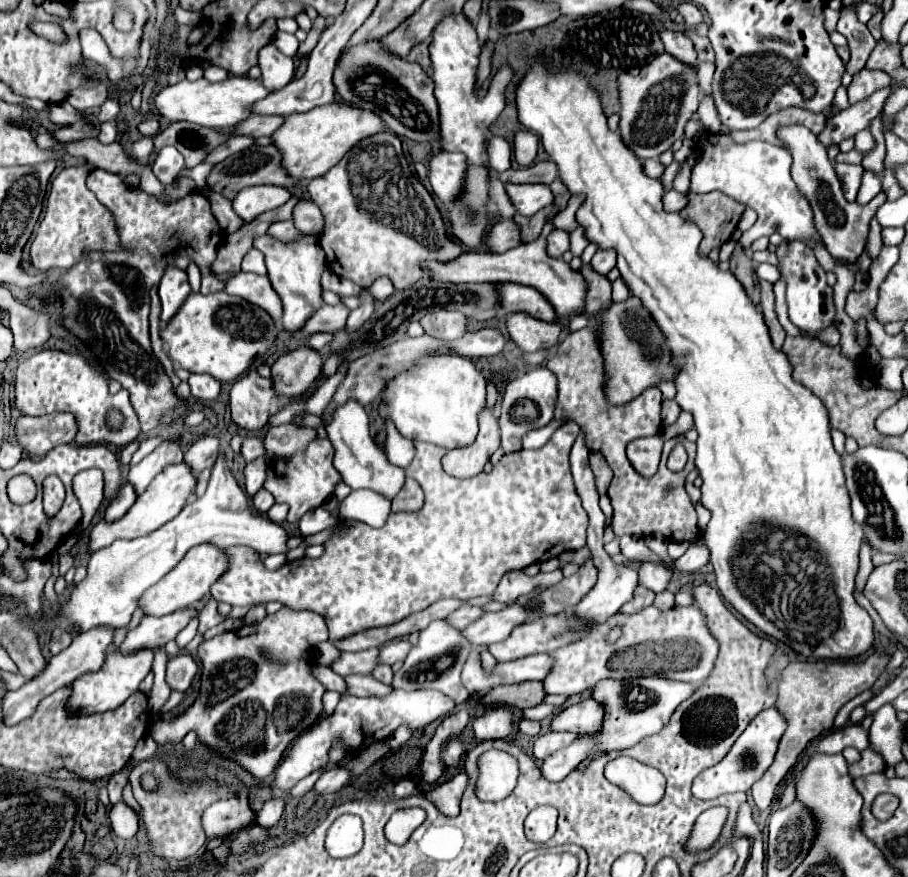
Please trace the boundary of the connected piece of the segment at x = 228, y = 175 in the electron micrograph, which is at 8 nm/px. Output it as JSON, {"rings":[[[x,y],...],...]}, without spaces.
{"rings":[[[253,145],[251,149],[245,149],[241,153],[235,153],[231,157],[227,157],[225,161],[217,163],[215,169],[211,171],[209,179],[207,179],[207,187],[215,187],[219,189],[219,193],[223,193],[225,197],[235,199],[235,195],[251,185],[281,185],[281,187],[295,187],[299,181],[295,177],[291,177],[285,167],[283,167],[283,157],[279,153],[279,149],[275,145]]]}

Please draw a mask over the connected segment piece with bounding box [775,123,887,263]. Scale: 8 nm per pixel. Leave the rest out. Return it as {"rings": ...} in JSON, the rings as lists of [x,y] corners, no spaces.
{"rings":[[[793,123],[793,125],[781,125],[775,135],[783,145],[787,145],[787,151],[793,157],[791,177],[813,209],[813,215],[815,215],[813,223],[827,247],[827,251],[833,257],[841,257],[841,259],[847,259],[853,263],[863,253],[863,247],[867,241],[867,231],[869,231],[869,219],[875,215],[875,209],[879,209],[885,203],[885,199],[887,199],[885,193],[879,193],[865,207],[861,207],[857,203],[849,203],[843,197],[841,181],[835,173],[835,167],[833,167],[831,159],[827,157],[827,147],[823,147],[819,137],[815,133],[811,133],[811,129],[807,129],[801,123]]]}

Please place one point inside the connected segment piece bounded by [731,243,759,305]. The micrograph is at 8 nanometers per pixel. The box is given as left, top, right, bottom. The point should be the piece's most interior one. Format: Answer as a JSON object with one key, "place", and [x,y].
{"place":[742,266]}

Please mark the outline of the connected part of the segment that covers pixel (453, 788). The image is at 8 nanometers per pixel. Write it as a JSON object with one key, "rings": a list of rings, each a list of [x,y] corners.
{"rings":[[[459,773],[453,779],[445,781],[443,785],[435,787],[433,791],[429,791],[427,799],[433,801],[435,805],[439,805],[441,813],[455,817],[455,815],[459,815],[459,801],[461,801],[461,795],[463,795],[467,783],[469,783],[469,775]]]}

